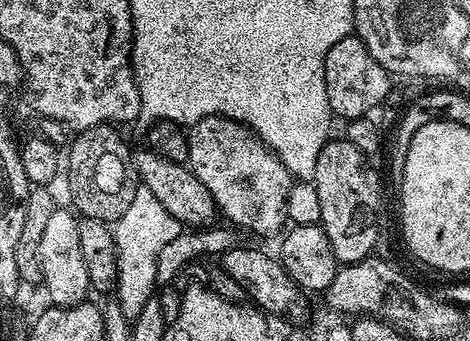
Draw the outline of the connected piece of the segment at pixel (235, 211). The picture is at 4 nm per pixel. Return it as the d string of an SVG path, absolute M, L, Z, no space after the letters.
M206 117L204 121L190 126L187 142L187 161L191 172L205 183L218 212L222 216L224 213L232 221L227 220L232 226L248 229L251 233L276 234L284 228L287 196L293 178L285 163L281 163L278 155L259 138L258 133L228 117Z

